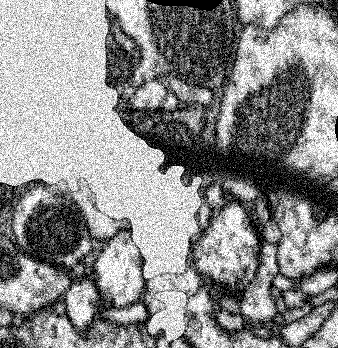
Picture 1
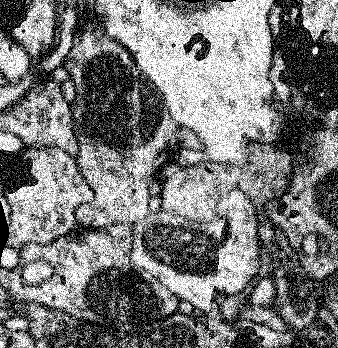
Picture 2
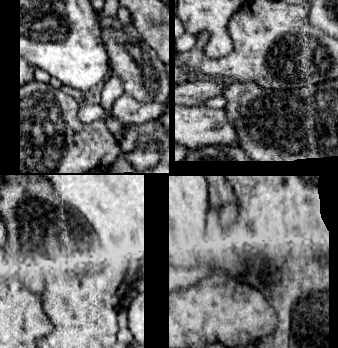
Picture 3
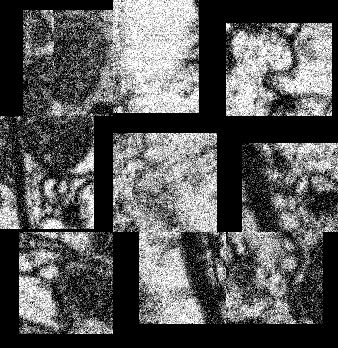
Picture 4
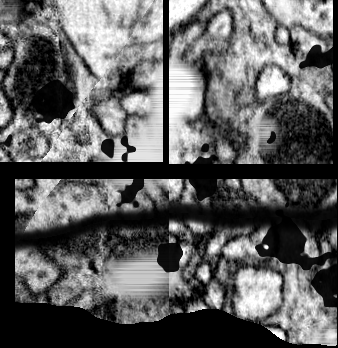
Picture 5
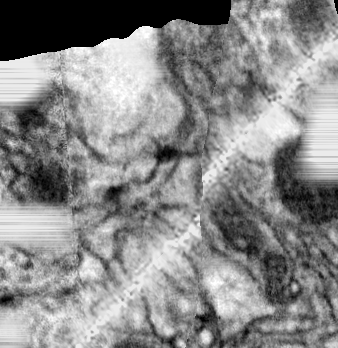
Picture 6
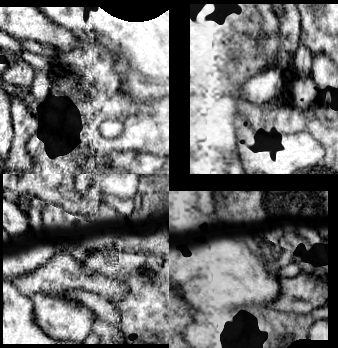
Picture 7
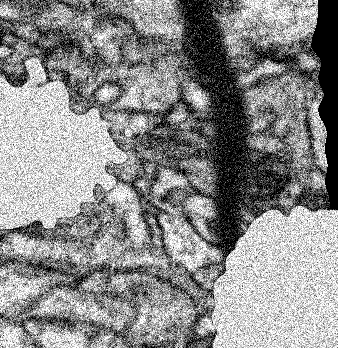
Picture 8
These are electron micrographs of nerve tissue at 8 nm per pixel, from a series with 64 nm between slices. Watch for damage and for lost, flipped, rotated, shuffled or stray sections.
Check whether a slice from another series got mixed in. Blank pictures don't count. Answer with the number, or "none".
1

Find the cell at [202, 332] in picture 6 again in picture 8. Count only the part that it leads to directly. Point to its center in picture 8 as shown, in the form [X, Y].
[208, 327]

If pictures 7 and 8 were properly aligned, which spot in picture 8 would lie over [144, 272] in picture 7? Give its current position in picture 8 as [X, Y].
[138, 291]

